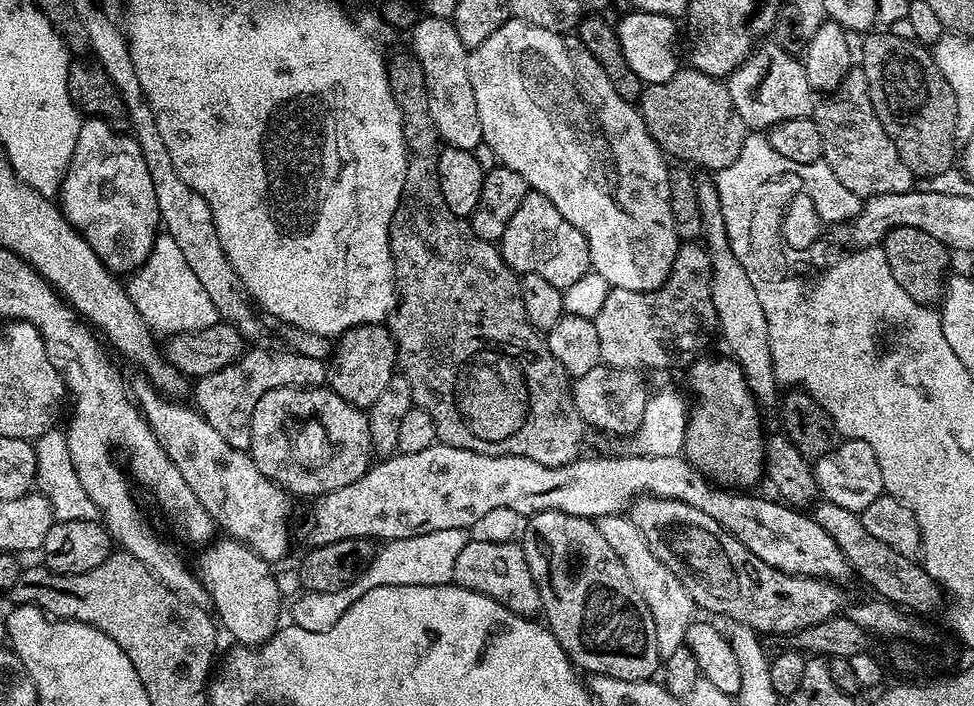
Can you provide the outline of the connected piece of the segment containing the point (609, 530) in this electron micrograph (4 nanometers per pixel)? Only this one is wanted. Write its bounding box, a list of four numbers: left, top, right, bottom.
[594,515,694,658]

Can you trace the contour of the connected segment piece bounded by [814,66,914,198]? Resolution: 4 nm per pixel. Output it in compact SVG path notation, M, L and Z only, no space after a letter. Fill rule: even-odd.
M850 67L840 85L821 100L824 101L815 105L814 119L822 134L822 160L834 170L834 178L842 182L846 190L861 198L913 191L910 166L902 162L894 142L890 142L890 134L882 130L882 122L878 122L878 114L874 114L874 102L870 102L870 86L863 67Z

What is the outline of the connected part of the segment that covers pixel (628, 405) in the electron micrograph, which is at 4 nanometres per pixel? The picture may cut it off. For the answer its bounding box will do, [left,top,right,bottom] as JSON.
[571,362,650,438]

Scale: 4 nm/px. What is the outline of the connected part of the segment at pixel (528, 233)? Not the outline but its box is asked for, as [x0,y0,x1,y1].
[498,190,590,290]

